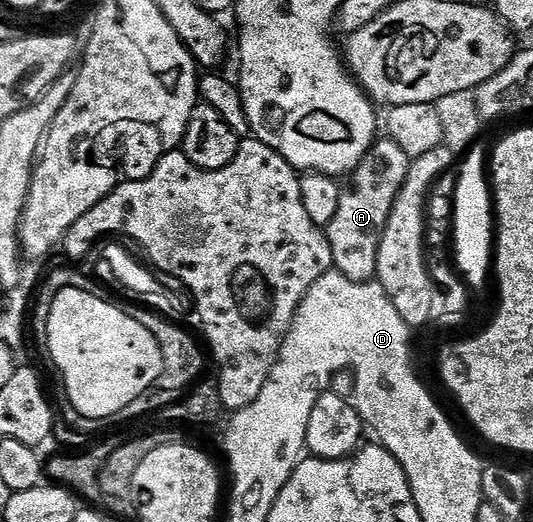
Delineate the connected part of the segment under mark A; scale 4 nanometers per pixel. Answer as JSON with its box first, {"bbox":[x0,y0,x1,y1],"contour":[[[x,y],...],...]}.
{"bbox":[326,137,412,283],"contour":[[[380,137],[341,186],[338,210],[334,221],[330,221],[326,228],[326,234],[333,268],[350,277],[350,281],[371,283],[376,279],[378,245],[382,245],[382,233],[386,233],[386,221],[390,221],[390,209],[394,209],[394,201],[406,181],[406,173],[410,173],[411,164],[412,160],[401,145],[392,138]]]}

